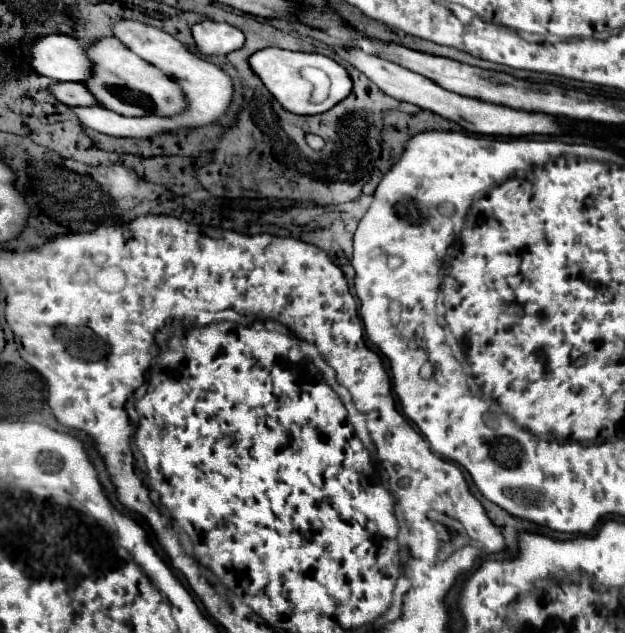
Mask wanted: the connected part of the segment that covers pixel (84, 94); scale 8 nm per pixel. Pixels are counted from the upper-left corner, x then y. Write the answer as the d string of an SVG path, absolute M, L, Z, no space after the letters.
M58 82L50 88L50 94L66 106L94 106L96 100L90 96L84 84L80 82Z

